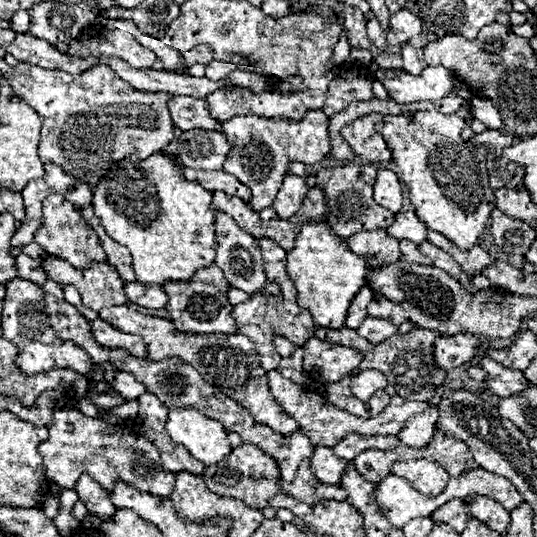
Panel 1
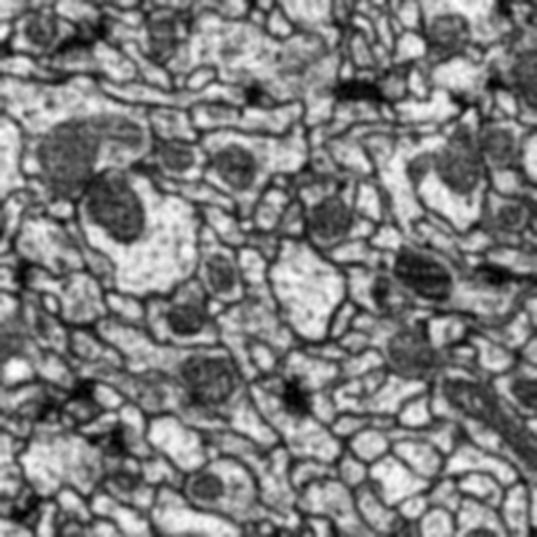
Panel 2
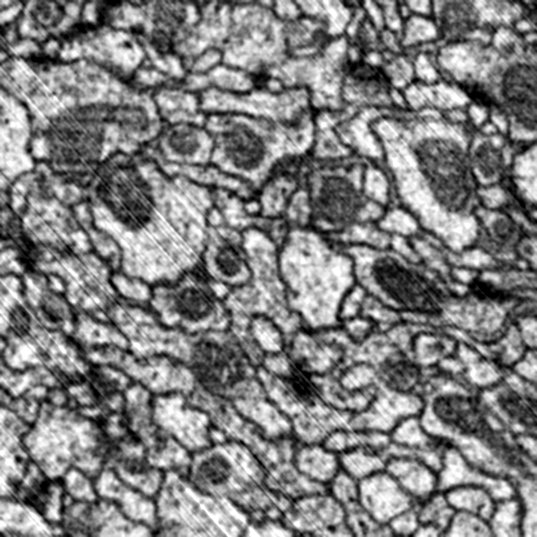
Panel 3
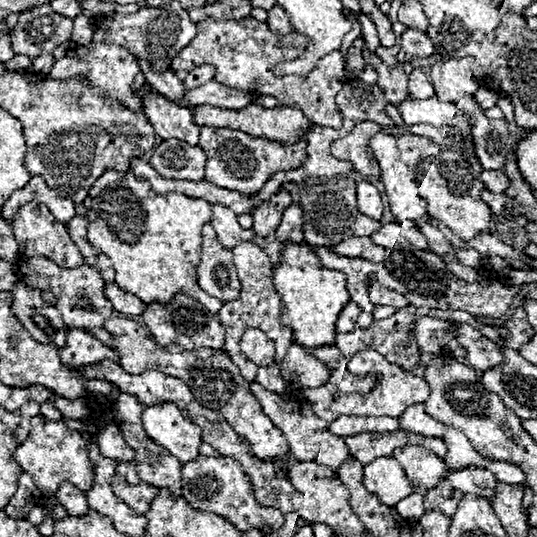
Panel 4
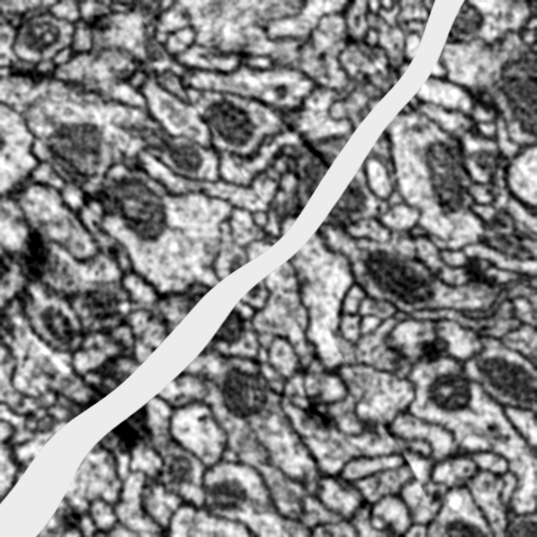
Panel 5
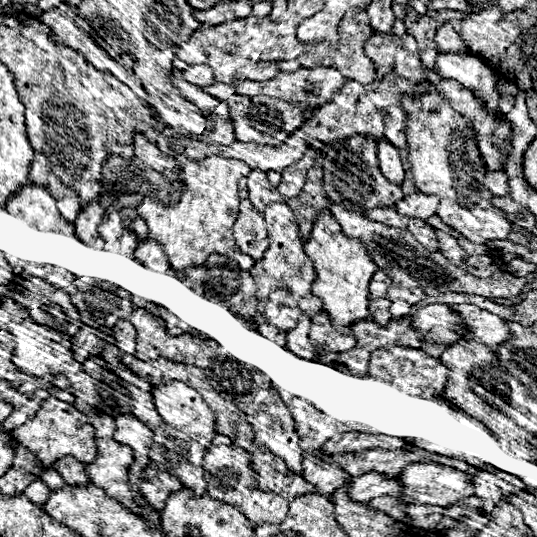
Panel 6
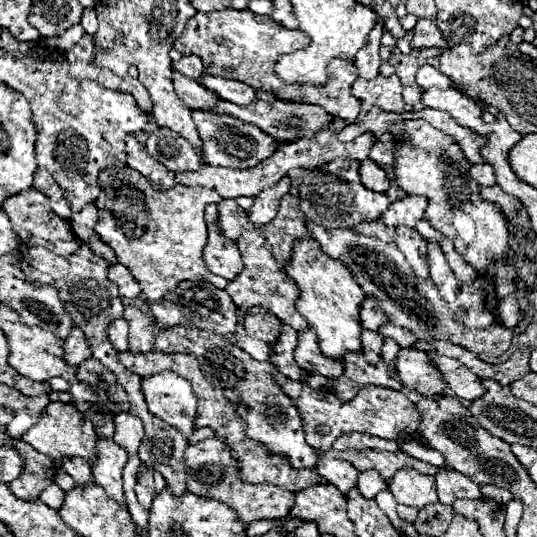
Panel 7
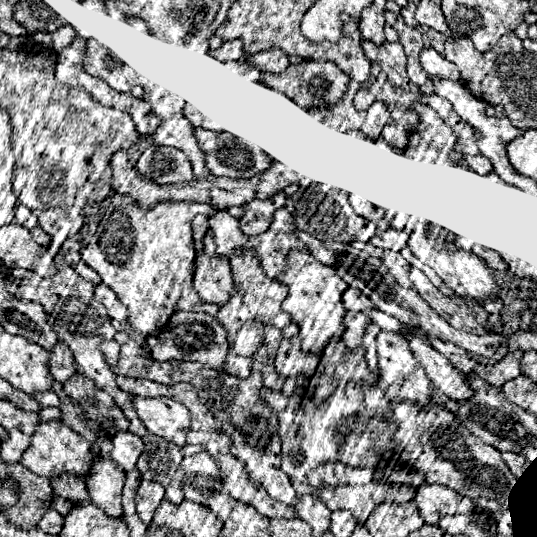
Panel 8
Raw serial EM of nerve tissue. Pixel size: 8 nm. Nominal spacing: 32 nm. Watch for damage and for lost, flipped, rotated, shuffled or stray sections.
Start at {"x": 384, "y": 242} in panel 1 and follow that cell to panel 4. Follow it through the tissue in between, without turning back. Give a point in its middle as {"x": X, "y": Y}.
{"x": 362, "y": 248}

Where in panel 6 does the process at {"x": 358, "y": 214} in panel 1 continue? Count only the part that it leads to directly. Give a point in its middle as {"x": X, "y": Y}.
{"x": 351, "y": 176}

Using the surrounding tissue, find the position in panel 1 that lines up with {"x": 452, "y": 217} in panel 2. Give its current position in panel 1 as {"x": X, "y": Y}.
{"x": 457, "y": 237}

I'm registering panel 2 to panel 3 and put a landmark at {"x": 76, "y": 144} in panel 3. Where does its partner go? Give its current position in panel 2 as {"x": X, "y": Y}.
{"x": 69, "y": 160}

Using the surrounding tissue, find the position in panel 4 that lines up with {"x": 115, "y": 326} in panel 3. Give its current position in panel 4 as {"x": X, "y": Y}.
{"x": 108, "y": 341}

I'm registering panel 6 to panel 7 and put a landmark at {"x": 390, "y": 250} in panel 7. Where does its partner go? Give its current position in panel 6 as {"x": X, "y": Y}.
{"x": 403, "y": 234}

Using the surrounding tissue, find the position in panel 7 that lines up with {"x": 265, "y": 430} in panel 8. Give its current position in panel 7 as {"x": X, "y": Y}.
{"x": 284, "y": 410}

